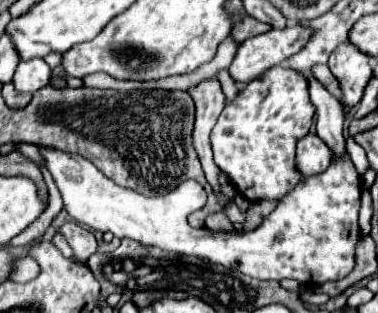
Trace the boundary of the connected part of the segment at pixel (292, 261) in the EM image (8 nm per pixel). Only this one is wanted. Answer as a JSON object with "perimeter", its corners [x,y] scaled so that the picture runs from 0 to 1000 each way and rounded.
{"perimeter":[[[103,470],[130,553],[140,559],[140,578],[151,604],[161,610],[172,674],[214,719],[230,719],[257,738],[294,738],[304,757],[325,764],[357,764],[373,783],[394,789],[426,789],[437,802],[458,802],[474,815],[516,815],[553,827],[563,840],[585,840],[590,853],[627,859],[659,885],[675,891],[786,891],[796,904],[865,904],[865,898],[892,898],[923,879],[923,866],[939,853],[939,783],[955,757],[944,687],[955,661],[955,565],[923,508],[923,495],[902,495],[902,508],[881,508],[870,540],[860,540],[849,559],[823,559],[807,578],[796,578],[728,668],[712,681],[696,712],[653,744],[577,741],[558,732],[505,725],[495,712],[495,693],[505,674],[521,674],[521,661],[537,661],[548,642],[542,604],[521,578],[489,578],[471,585],[468,597],[452,604],[452,617],[431,629],[384,629],[368,623],[362,610],[331,604],[304,591],[294,572],[283,572],[241,514],[220,508],[214,495],[198,489],[172,489],[172,482],[146,482],[130,470]]]}

